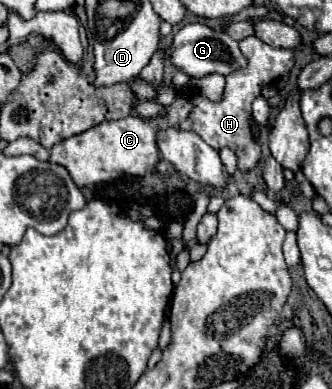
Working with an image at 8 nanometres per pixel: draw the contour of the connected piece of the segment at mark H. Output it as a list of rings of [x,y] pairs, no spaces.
[[[248,36],[248,38],[240,40],[240,50],[248,58],[248,68],[240,70],[240,72],[234,72],[226,78],[224,100],[222,102],[210,102],[208,98],[188,90],[186,94],[192,100],[194,110],[180,124],[180,128],[196,132],[214,150],[220,150],[224,146],[232,148],[238,156],[238,168],[242,172],[246,172],[246,170],[254,168],[256,162],[260,160],[260,146],[252,140],[252,132],[250,132],[250,122],[252,122],[250,106],[252,106],[254,98],[260,96],[260,88],[264,84],[274,84],[278,78],[282,78],[284,74],[290,72],[290,68],[294,66],[294,54],[292,54],[292,50],[286,50],[286,48],[274,48],[274,46],[262,42],[256,36]]]

